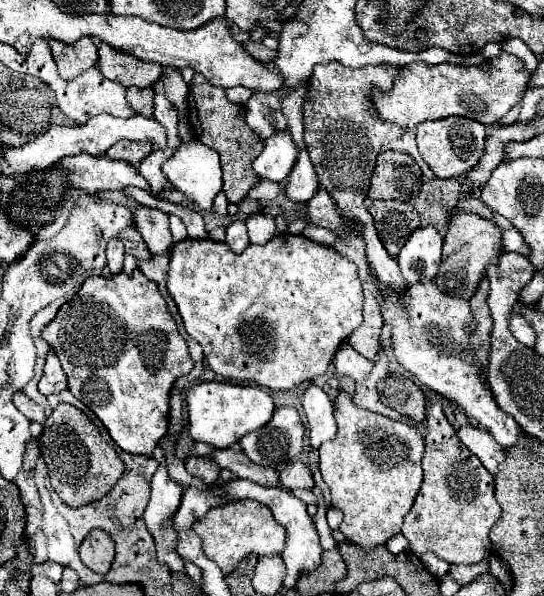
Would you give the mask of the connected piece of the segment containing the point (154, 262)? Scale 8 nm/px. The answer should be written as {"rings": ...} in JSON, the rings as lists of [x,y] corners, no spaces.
{"rings":[[[153,256],[150,260],[144,260],[144,262],[138,262],[138,268],[154,282],[158,282],[160,294],[166,300],[168,310],[170,314],[178,314],[178,308],[172,300],[172,296],[169,294],[166,288],[166,278],[168,278],[169,269],[169,256]]]}

